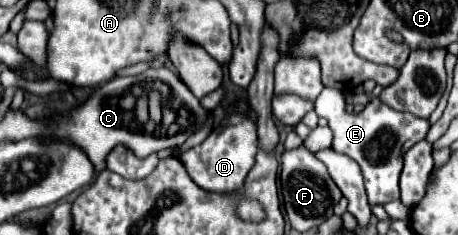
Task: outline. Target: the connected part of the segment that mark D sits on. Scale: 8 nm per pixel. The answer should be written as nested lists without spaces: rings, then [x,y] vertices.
[[[230,115],[226,117],[204,143],[188,149],[180,161],[184,163],[190,179],[210,193],[238,193],[244,187],[244,179],[248,171],[254,167],[254,155],[258,151],[258,135],[256,125],[246,115]]]

